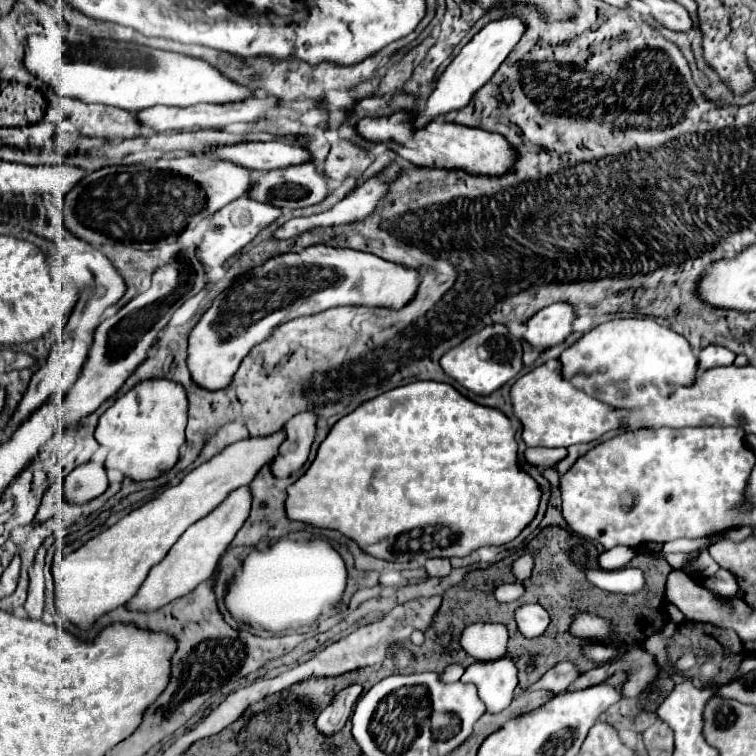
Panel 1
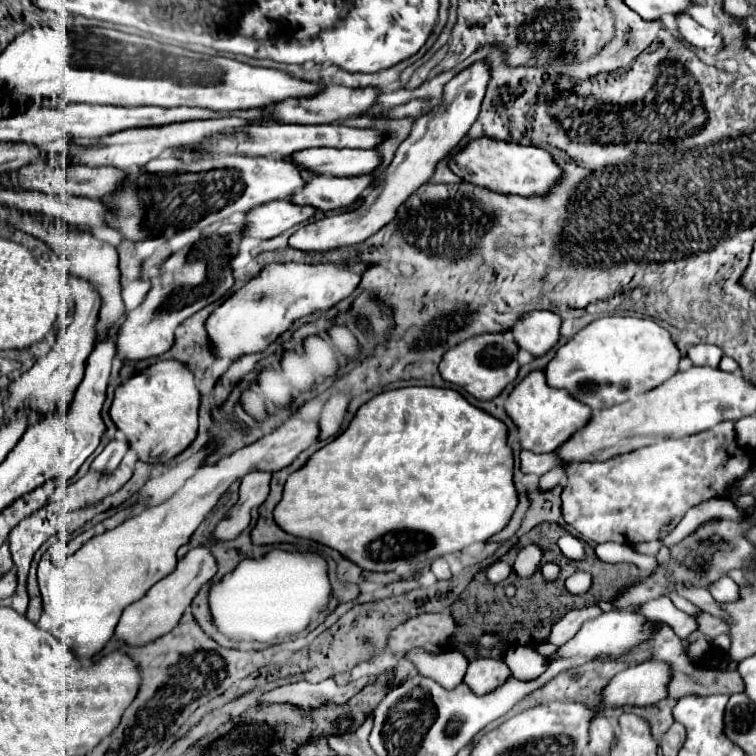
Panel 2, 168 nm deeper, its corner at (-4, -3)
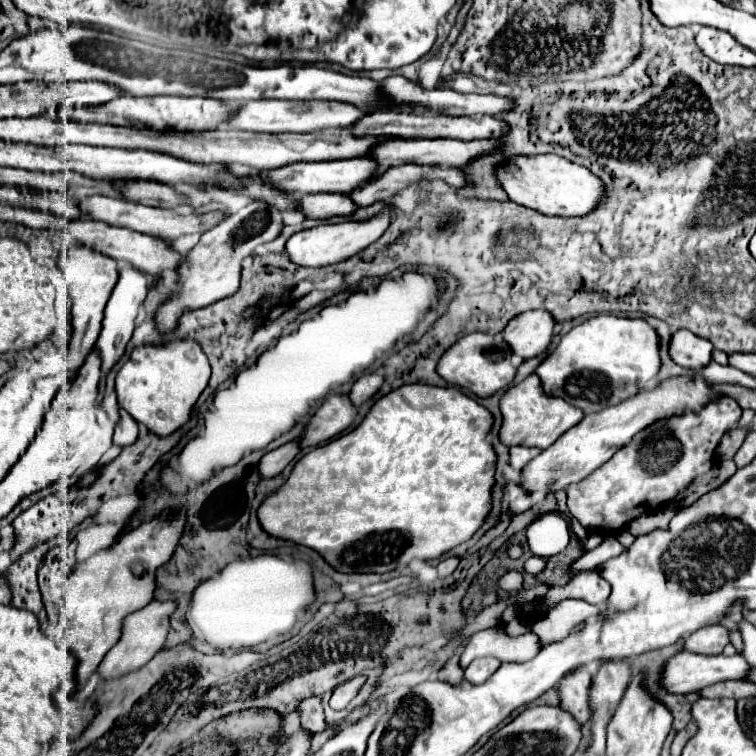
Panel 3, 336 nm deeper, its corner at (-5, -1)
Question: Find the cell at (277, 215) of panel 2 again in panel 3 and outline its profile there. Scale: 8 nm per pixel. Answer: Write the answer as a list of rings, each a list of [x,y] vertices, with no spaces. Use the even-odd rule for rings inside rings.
[[[306,194],[300,196],[302,214],[306,218],[332,218],[332,216],[350,216],[358,206],[346,194]]]

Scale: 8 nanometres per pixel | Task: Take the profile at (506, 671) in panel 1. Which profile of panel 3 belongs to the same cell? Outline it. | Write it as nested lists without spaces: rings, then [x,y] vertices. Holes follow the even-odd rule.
[[[476,658],[468,668],[466,668],[466,680],[470,684],[482,684],[486,678],[490,678],[496,670],[500,668],[498,658]]]

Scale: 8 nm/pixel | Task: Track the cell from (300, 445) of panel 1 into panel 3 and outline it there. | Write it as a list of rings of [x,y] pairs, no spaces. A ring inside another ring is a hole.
[[[364,374],[360,376],[354,386],[352,386],[352,392],[350,392],[350,400],[358,406],[362,406],[368,398],[372,398],[378,388],[384,384],[384,374]]]

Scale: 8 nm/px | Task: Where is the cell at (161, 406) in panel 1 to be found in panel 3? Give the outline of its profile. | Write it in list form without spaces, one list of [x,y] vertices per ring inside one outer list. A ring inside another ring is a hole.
[[[182,338],[160,346],[136,346],[116,376],[118,406],[130,412],[130,416],[150,432],[168,436],[190,420],[192,406],[206,388],[208,378],[210,364],[196,340]]]

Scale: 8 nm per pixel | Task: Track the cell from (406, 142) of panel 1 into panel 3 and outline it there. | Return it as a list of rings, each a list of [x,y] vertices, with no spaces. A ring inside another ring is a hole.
[[[556,154],[514,156],[508,164],[500,166],[498,180],[512,202],[542,212],[546,216],[586,216],[606,200],[606,188],[598,176],[594,176],[588,168],[572,164]]]

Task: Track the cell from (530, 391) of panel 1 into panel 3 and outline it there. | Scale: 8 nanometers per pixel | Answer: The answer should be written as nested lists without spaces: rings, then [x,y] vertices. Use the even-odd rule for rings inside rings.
[[[530,374],[520,384],[506,390],[506,394],[500,400],[502,410],[502,428],[500,428],[500,442],[504,446],[536,446],[546,450],[552,446],[568,428],[576,426],[582,420],[582,410],[570,406],[562,398],[546,396],[540,380],[536,374]]]

